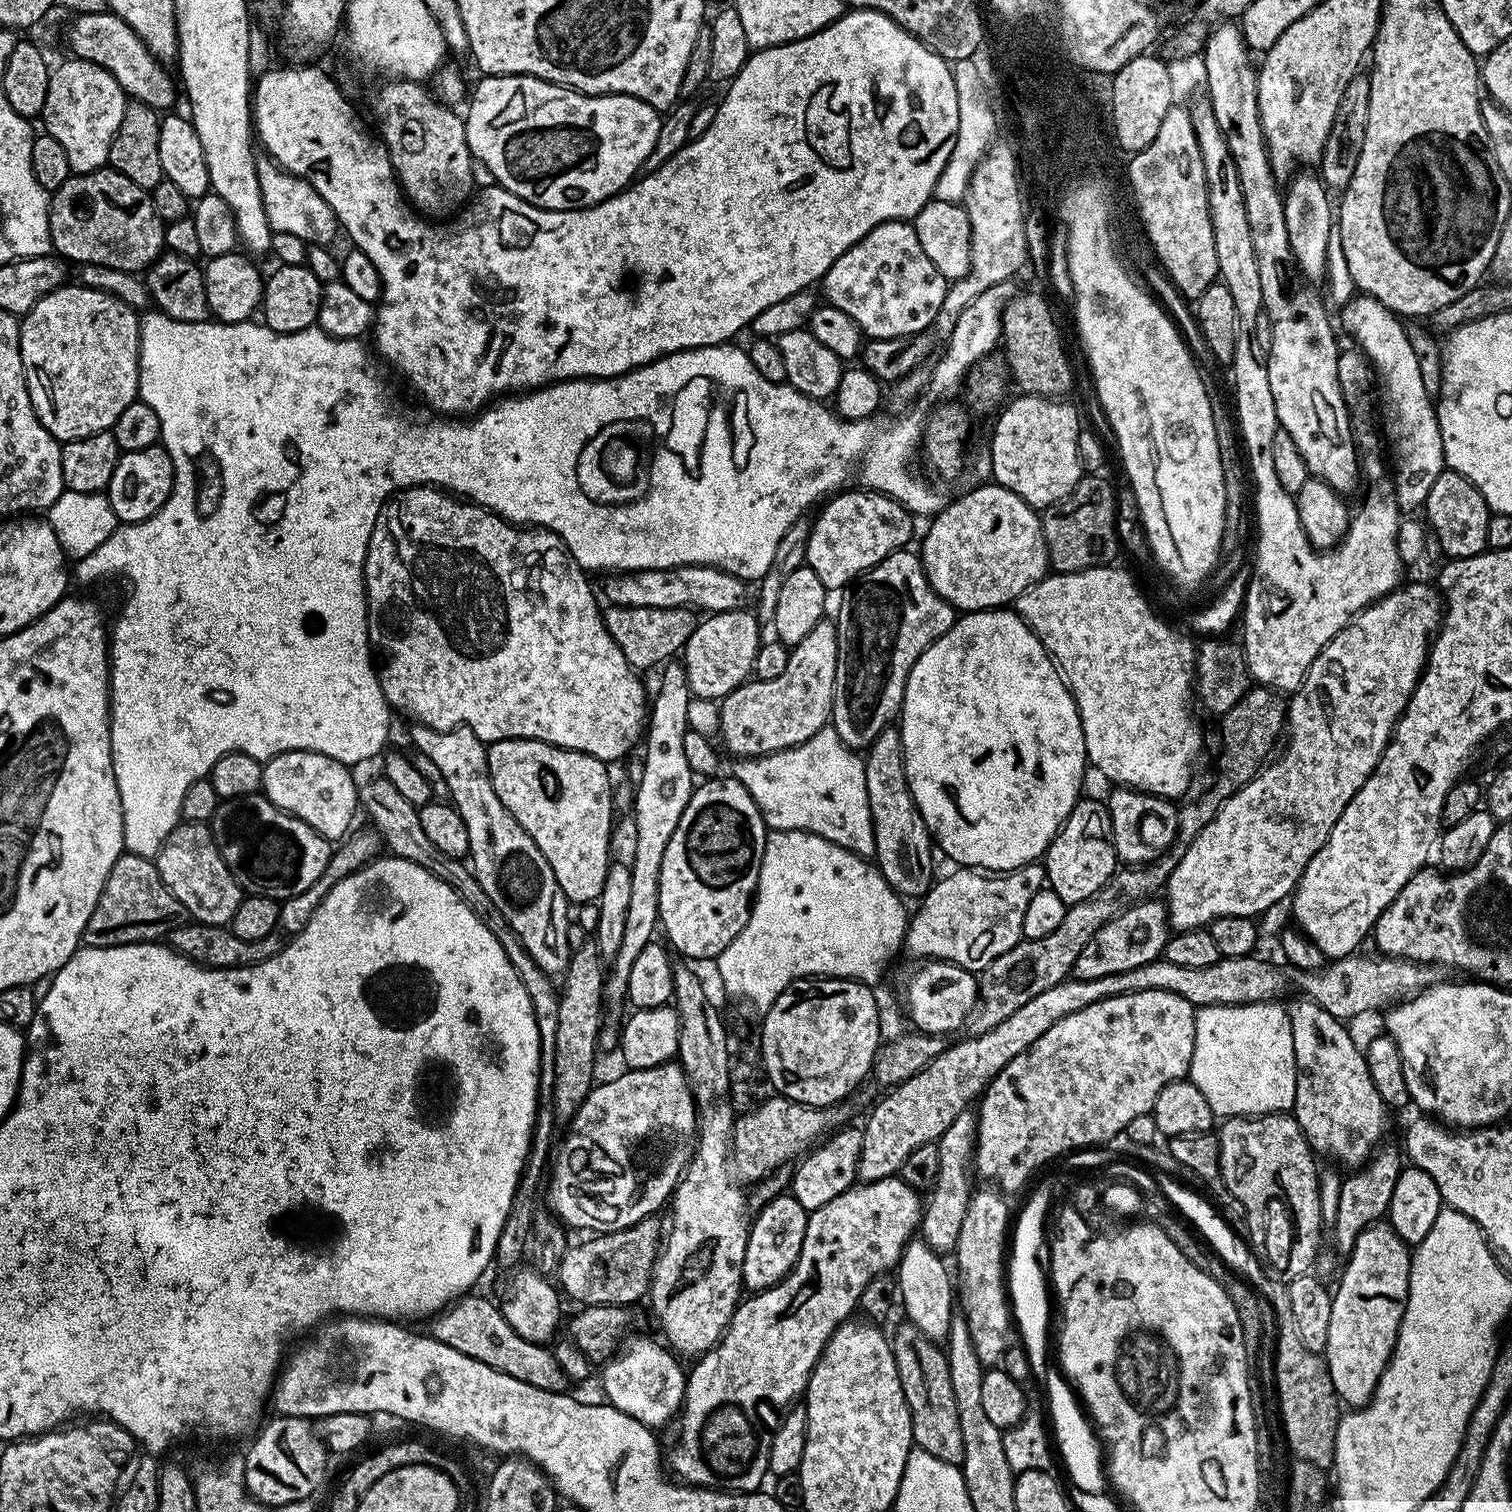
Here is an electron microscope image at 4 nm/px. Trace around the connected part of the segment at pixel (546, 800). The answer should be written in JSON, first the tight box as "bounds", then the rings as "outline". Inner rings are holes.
{"bounds":[487,740,614,906],"outline":[[[493,740],[487,745],[487,750],[488,773],[492,779],[494,794],[498,794],[502,806],[506,806],[506,810],[510,810],[510,814],[522,826],[522,830],[526,830],[526,834],[530,834],[530,838],[534,838],[534,842],[538,846],[538,850],[542,850],[546,862],[550,862],[550,870],[554,870],[554,878],[558,878],[558,886],[562,886],[564,897],[576,906],[599,901],[610,863],[608,843],[612,840],[612,816],[614,817],[614,809],[612,807],[612,789],[614,784],[613,781],[608,781],[608,772],[604,769],[607,768],[605,761],[588,756],[584,752],[573,752],[570,748],[557,748],[556,745],[547,744],[541,740]]]}

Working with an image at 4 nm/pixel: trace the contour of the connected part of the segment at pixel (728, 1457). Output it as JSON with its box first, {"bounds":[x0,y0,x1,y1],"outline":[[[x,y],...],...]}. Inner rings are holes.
{"bounds":[684,1176,922,1494],"outline":[[[887,1176],[881,1180],[870,1180],[867,1182],[857,1183],[855,1186],[847,1188],[842,1194],[838,1194],[838,1198],[833,1198],[830,1202],[826,1202],[826,1206],[822,1206],[818,1210],[808,1213],[808,1225],[806,1226],[806,1234],[802,1238],[802,1250],[798,1262],[793,1266],[791,1272],[784,1277],[780,1283],[774,1285],[772,1288],[767,1288],[766,1291],[759,1294],[749,1295],[743,1302],[739,1303],[735,1312],[732,1314],[724,1334],[715,1347],[709,1349],[699,1357],[695,1362],[696,1365],[690,1368],[687,1373],[687,1384],[685,1386],[684,1402],[724,1402],[724,1412],[726,1412],[726,1428],[728,1430],[720,1430],[714,1422],[702,1422],[700,1428],[700,1436],[696,1438],[698,1442],[690,1442],[690,1446],[686,1444],[686,1448],[694,1448],[694,1450],[704,1450],[700,1452],[700,1458],[704,1458],[704,1468],[714,1474],[714,1482],[702,1482],[699,1487],[714,1488],[717,1490],[727,1490],[737,1494],[746,1492],[755,1492],[761,1487],[760,1483],[764,1480],[764,1475],[769,1475],[770,1452],[773,1433],[776,1431],[778,1424],[774,1419],[760,1420],[760,1408],[784,1408],[787,1409],[793,1402],[805,1395],[808,1378],[812,1374],[813,1368],[816,1367],[820,1361],[820,1355],[824,1353],[824,1347],[828,1344],[828,1339],[833,1336],[840,1327],[849,1319],[848,1316],[853,1311],[857,1311],[860,1295],[862,1290],[866,1290],[866,1286],[876,1276],[882,1276],[891,1273],[893,1269],[899,1265],[900,1260],[904,1256],[904,1248],[917,1235],[920,1227],[920,1218],[922,1215],[922,1200],[919,1200],[917,1189],[914,1189],[906,1183],[906,1181],[897,1178],[896,1176]]]}

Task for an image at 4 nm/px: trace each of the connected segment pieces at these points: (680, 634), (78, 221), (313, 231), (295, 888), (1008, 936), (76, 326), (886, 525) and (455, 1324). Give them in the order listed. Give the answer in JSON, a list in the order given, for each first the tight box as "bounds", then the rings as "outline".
[{"bounds":[604,606,697,670],"outline":[[[612,606],[604,612],[604,625],[610,638],[618,642],[618,650],[622,650],[629,664],[637,670],[652,668],[655,664],[660,666],[671,661],[675,657],[672,655],[675,652],[677,655],[690,638],[690,634],[694,634],[697,623],[697,613],[686,607],[652,609]]]},{"bounds":[48,166,165,273],"outline":[[[111,166],[97,172],[73,174],[50,196],[48,229],[52,247],[65,261],[77,260],[80,266],[101,264],[139,273],[165,251],[165,227],[154,210],[149,189],[139,188]]]},{"bounds":[256,158,338,246],"outline":[[[271,158],[257,159],[256,173],[258,186],[262,190],[262,206],[266,210],[268,225],[272,227],[273,233],[294,234],[312,246],[328,244],[335,238],[338,221],[334,210],[324,201],[322,194],[314,190],[312,184],[308,184],[300,176],[290,174]]]},{"bounds":[210,794,334,902],"outline":[[[263,794],[221,802],[210,827],[230,874],[249,896],[265,896],[277,902],[289,900],[310,890],[332,861],[334,848],[328,839],[271,804]]]},{"bounds":[903,863,1046,974],"outline":[[[1043,863],[1027,864],[1007,874],[985,874],[980,870],[961,867],[952,870],[949,876],[935,881],[928,892],[919,901],[920,909],[911,913],[908,922],[908,933],[904,935],[903,947],[908,948],[912,956],[924,956],[925,961],[942,960],[949,964],[957,964],[967,972],[979,974],[983,972],[994,958],[1006,954],[1006,950],[1014,947],[1023,937],[1022,918],[1026,918],[1026,906],[1030,906],[1030,898],[1045,887],[1046,873]]]},{"bounds":[20,282,140,440],"outline":[[[68,282],[63,288],[56,288],[24,313],[20,320],[24,381],[28,384],[36,417],[57,440],[81,440],[109,431],[118,414],[137,399],[140,391],[140,321],[137,309],[102,290],[85,288],[79,282]]]},{"bounds":[804,490,913,590],"outline":[[[871,490],[859,491],[833,495],[833,500],[824,512],[817,514],[816,521],[811,521],[808,530],[804,559],[828,590],[851,585],[890,553],[903,549],[912,536],[913,517],[898,501]]]},{"bounds":[430,1294,570,1393],"outline":[[[476,1294],[461,1296],[431,1321],[430,1334],[433,1338],[446,1342],[446,1346],[454,1346],[454,1350],[470,1358],[478,1358],[478,1362],[486,1362],[486,1366],[494,1366],[494,1370],[502,1374],[510,1374],[510,1378],[518,1378],[518,1382],[538,1386],[538,1390],[567,1393],[570,1381],[555,1351],[542,1344],[526,1342],[526,1338],[522,1338],[522,1334],[518,1334],[510,1322],[506,1322],[495,1303],[492,1305],[484,1296],[472,1295]]]}]

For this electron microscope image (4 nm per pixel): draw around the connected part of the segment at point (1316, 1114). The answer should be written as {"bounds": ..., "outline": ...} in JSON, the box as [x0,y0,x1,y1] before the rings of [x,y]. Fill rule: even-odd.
{"bounds":[1287,998,1390,1170],"outline":[[[1309,998],[1299,999],[1287,1005],[1290,1034],[1294,1034],[1294,1058],[1296,1059],[1294,1115],[1313,1153],[1321,1157],[1329,1156],[1330,1159],[1345,1164],[1345,1169],[1355,1170],[1367,1164],[1368,1157],[1383,1141],[1380,1139],[1388,1128],[1390,1112],[1385,1108],[1378,1090],[1374,1090],[1374,1082],[1370,1078],[1370,1070],[1364,1061],[1361,1045],[1359,1043],[1356,1045],[1352,1041],[1351,1034],[1343,1028],[1345,1025],[1328,1014],[1322,1006],[1316,1004],[1316,1001]]]}

